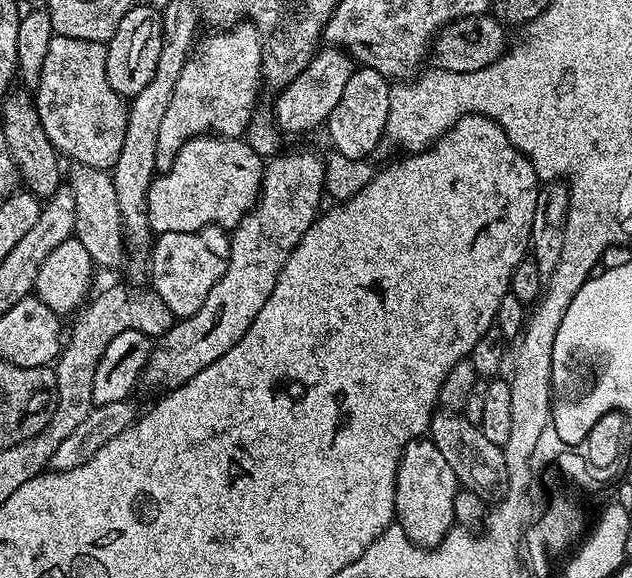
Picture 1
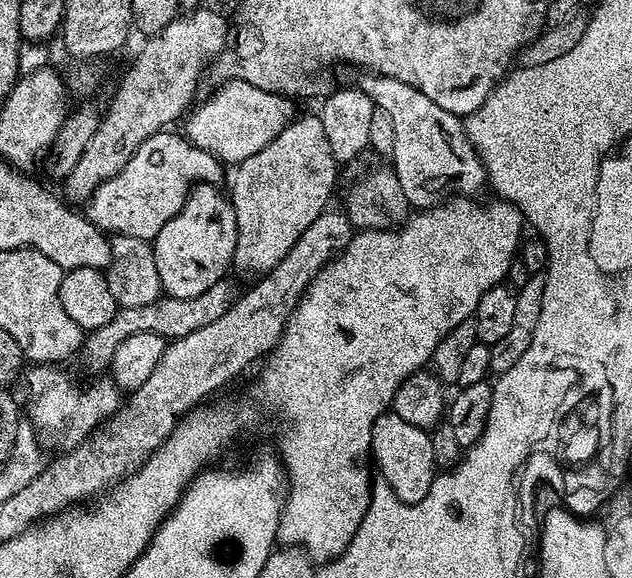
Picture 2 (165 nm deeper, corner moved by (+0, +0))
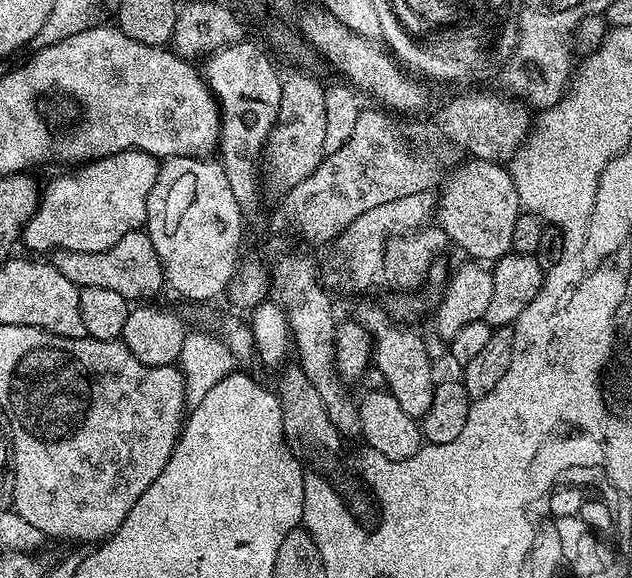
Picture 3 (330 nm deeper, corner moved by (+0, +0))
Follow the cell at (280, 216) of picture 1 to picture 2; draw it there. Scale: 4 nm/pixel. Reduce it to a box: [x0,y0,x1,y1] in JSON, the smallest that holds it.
[230,115,338,278]

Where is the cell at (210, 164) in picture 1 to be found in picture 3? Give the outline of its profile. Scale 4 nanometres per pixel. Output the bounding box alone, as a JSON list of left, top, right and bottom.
[22,148,161,254]

